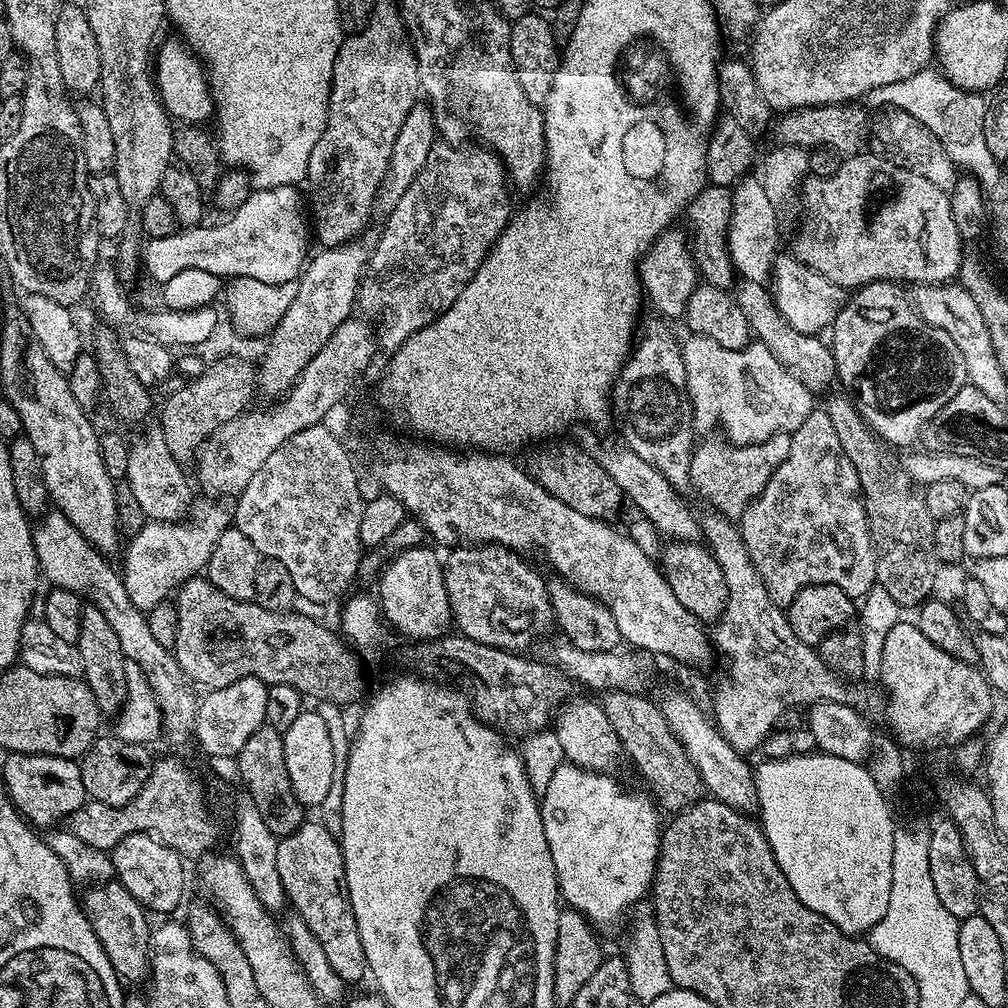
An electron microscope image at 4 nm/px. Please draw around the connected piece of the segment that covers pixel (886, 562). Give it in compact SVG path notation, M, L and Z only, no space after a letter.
M846 394L836 396L824 406L831 418L842 450L858 475L864 509L875 543L876 581L901 607L919 607L931 597L938 578L935 528L937 521L926 507L923 487L905 471L903 463L888 452L887 445L872 431L855 401Z

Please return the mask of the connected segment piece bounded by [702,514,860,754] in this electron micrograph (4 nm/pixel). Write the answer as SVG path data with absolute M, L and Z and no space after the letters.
M711 514L703 517L703 539L707 547L715 556L718 566L722 566L724 581L728 587L728 602L723 614L715 621L710 636L714 641L714 648L728 659L728 673L715 681L712 692L711 715L720 733L730 742L734 751L749 754L763 745L766 737L777 727L778 721L786 710L795 709L796 704L811 706L821 700L838 702L839 704L859 705L859 683L849 682L842 678L841 673L829 668L828 663L820 657L819 651L813 645L802 642L790 630L790 622L785 609L770 598L754 562L750 558L744 539L740 536L740 529L727 516Z

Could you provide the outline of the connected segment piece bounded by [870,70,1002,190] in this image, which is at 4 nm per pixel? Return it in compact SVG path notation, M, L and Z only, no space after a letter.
M932 71L915 72L910 78L876 88L870 94L871 99L881 100L884 106L901 108L903 112L910 114L910 118L918 118L918 122L922 122L922 126L926 126L926 130L930 130L930 134L934 134L938 142L942 142L952 161L970 173L981 189L998 187L1002 164L986 147L984 119L988 105L985 97L979 92L959 88L939 71Z

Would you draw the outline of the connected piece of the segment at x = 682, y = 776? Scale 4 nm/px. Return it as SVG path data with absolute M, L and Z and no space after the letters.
M617 688L603 693L602 703L614 734L618 734L623 755L628 755L636 763L638 771L652 786L651 793L659 807L668 814L679 814L692 804L705 799L706 787L694 762L684 753L682 742L670 730L666 718L660 713L659 703L647 700L647 695L639 692L623 692Z

